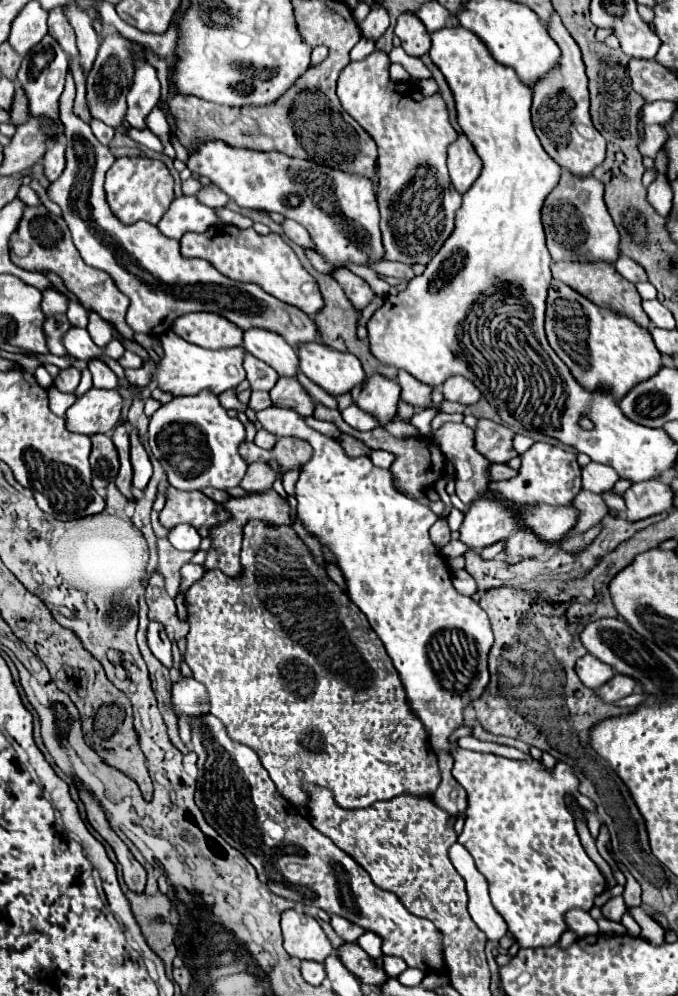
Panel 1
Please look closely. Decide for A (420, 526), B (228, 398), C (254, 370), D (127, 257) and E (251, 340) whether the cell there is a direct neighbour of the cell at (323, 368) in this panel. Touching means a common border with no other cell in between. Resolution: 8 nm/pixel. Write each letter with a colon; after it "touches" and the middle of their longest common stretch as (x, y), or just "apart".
A: apart
B: apart
C: apart
D: touches (308, 342)
E: touches (298, 360)

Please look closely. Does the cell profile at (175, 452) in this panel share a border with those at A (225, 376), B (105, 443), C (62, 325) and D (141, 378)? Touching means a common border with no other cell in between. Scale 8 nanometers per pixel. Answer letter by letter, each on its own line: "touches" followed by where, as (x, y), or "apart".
A: touches (197, 393)
B: apart
C: apart
D: apart

